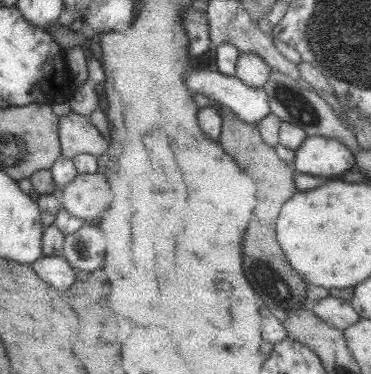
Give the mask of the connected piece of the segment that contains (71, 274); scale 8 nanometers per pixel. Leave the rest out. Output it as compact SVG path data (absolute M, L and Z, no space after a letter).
M43 256L31 265L37 277L49 286L64 292L74 286L76 271L62 256Z

